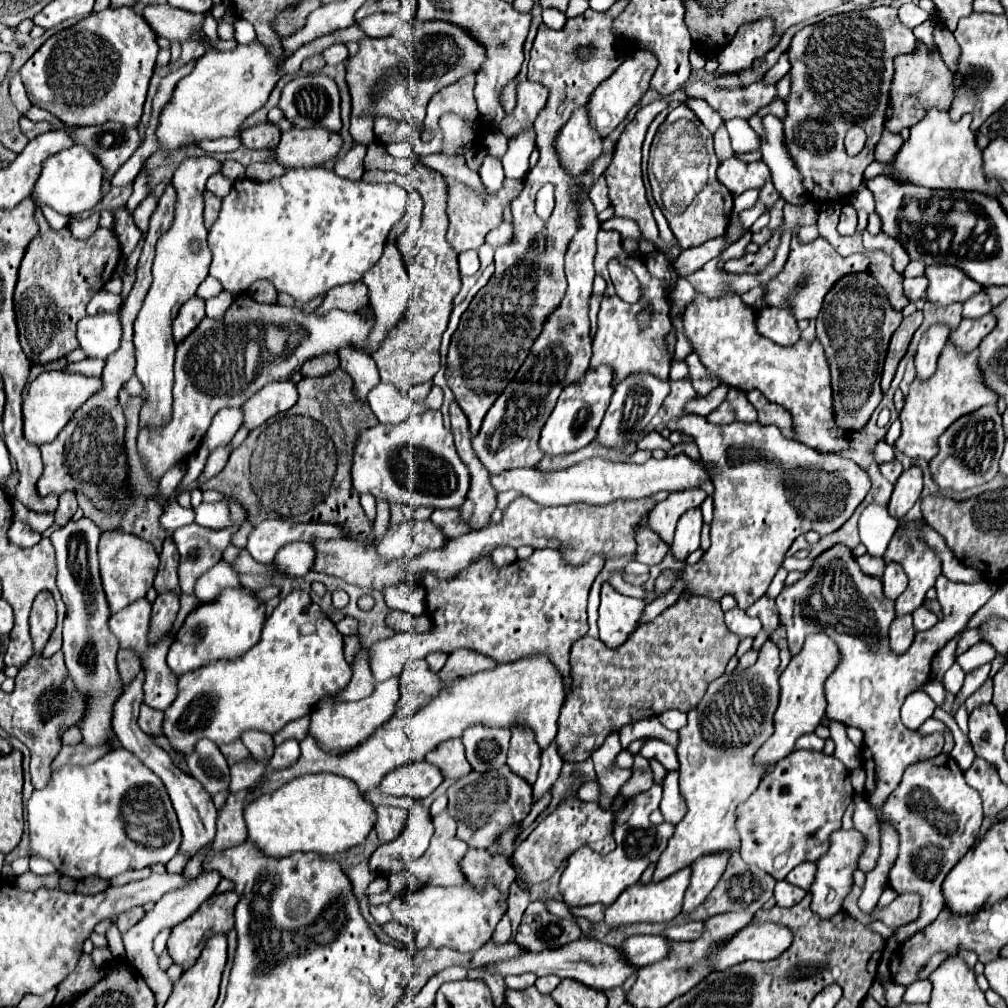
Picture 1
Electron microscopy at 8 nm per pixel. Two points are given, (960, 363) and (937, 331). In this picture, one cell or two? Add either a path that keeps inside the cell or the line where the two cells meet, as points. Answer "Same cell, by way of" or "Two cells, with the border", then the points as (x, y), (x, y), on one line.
Two cells, with the border (916, 377), (918, 377), (921, 381), (926, 381), (929, 380), (936, 373), (937, 363), (940, 359), (940, 354), (942, 353), (944, 346), (949, 341)

